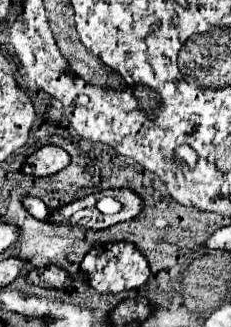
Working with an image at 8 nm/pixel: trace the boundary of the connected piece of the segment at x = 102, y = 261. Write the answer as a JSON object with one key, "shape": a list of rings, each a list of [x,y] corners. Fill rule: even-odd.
{"shape":[[[128,242],[118,244],[106,244],[106,246],[94,246],[82,260],[80,270],[86,274],[86,282],[90,288],[94,288],[100,294],[116,294],[124,290],[132,290],[142,286],[150,276],[150,266],[146,256],[134,248]]]}

